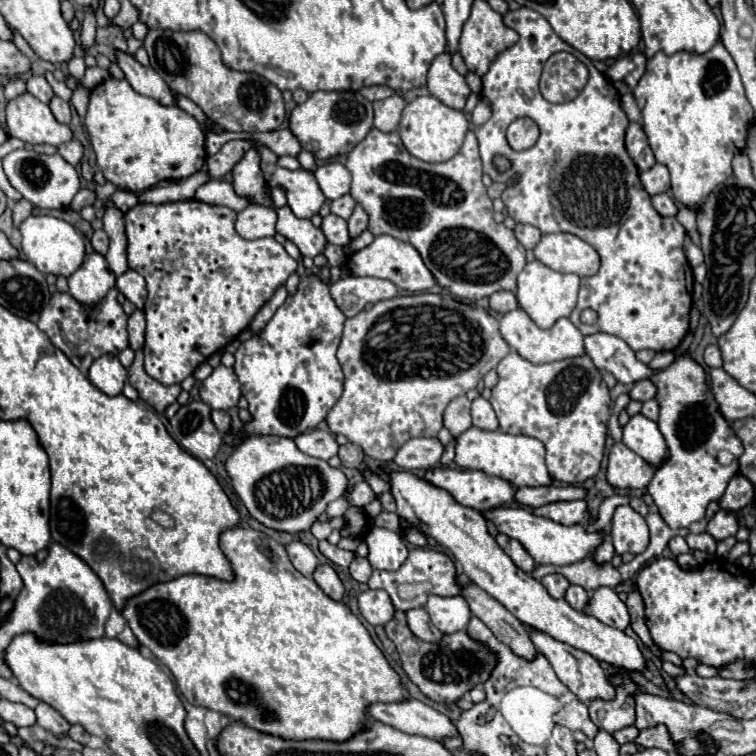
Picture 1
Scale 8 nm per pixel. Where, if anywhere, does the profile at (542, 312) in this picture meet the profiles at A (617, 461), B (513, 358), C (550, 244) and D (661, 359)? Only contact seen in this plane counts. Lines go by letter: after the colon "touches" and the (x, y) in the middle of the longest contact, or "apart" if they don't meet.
A: apart
B: apart
C: touches (553, 268)
D: apart

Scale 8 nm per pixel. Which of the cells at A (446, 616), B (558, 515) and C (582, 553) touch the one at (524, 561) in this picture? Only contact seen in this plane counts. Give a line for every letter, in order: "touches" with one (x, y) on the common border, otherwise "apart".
A: apart
B: apart
C: touches (521, 544)

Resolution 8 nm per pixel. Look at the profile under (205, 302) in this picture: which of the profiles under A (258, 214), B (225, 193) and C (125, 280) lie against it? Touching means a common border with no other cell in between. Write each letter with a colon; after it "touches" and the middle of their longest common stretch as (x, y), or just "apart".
A: touches (247, 238)
B: touches (216, 204)
C: touches (145, 282)

